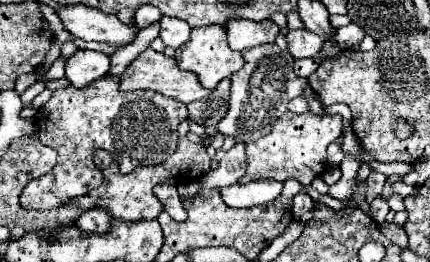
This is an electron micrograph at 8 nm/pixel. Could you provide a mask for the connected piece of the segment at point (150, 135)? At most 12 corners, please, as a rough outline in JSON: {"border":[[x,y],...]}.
{"border":[[118,75],[56,89],[36,111],[58,153],[20,205],[48,211],[176,151],[186,105]]}

